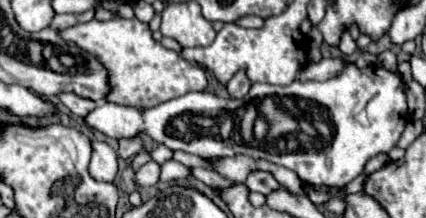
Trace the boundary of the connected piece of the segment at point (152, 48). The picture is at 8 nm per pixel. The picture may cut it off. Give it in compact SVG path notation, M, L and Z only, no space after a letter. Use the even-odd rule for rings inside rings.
M116 16L108 22L80 22L60 30L60 38L74 40L76 46L92 52L108 68L112 88L108 94L108 102L134 108L154 108L164 100L172 100L176 96L206 88L206 72L198 64L184 60L180 52L168 50L160 42L156 42L148 24L136 18L126 20Z

